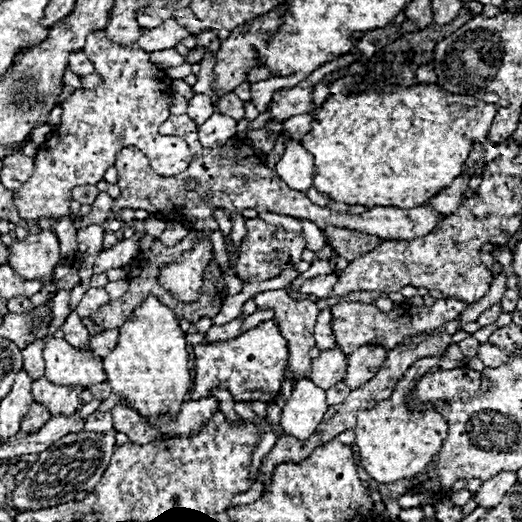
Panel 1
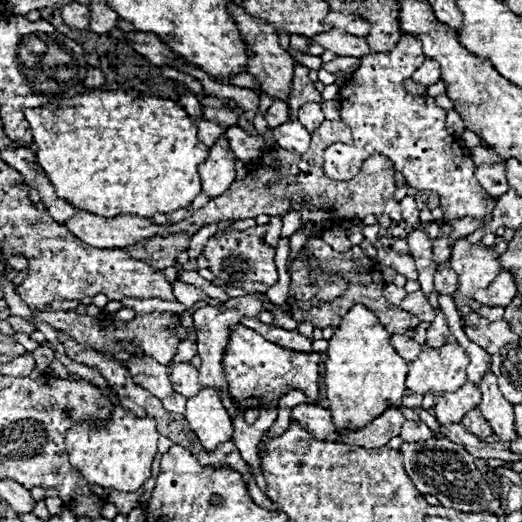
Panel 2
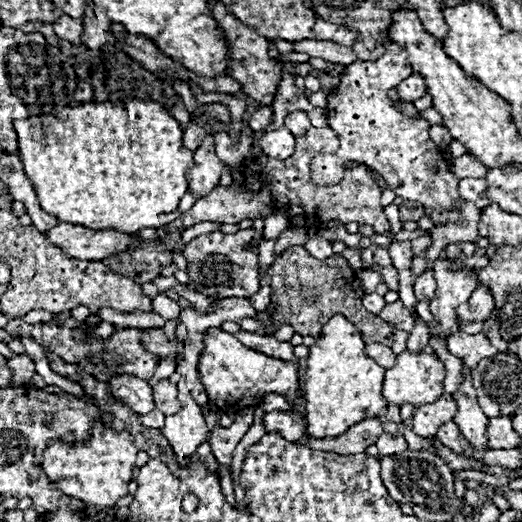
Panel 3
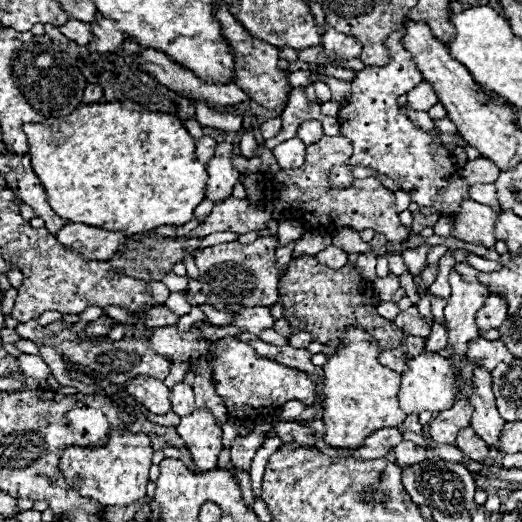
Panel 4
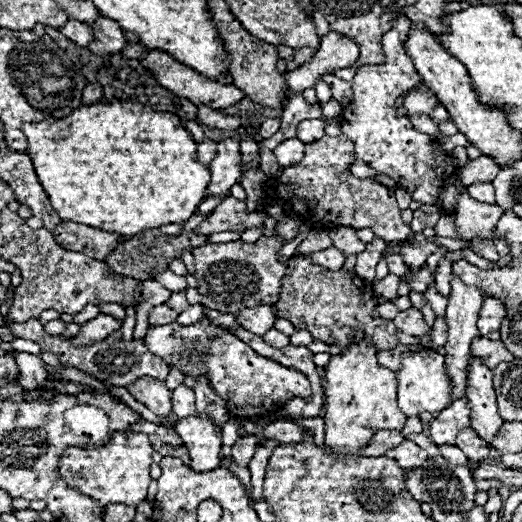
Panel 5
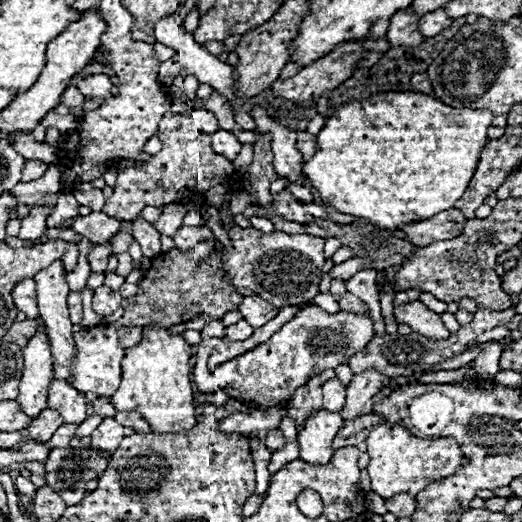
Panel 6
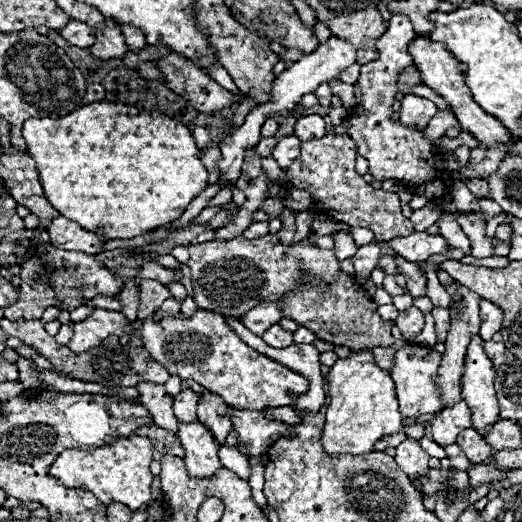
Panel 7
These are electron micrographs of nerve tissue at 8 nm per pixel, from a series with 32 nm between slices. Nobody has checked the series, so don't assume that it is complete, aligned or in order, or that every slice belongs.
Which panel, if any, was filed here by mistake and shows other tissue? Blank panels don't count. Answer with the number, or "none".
none

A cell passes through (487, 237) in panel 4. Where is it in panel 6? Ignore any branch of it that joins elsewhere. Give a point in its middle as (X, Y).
(44, 192)

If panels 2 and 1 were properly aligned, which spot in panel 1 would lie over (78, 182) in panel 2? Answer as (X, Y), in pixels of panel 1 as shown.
(432, 172)

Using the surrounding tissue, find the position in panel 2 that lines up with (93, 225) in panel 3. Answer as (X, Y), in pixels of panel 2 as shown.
(108, 211)

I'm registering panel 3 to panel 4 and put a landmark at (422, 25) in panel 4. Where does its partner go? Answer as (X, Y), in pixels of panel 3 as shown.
(412, 18)

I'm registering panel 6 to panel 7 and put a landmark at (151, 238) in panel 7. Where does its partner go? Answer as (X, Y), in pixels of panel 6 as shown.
(364, 229)

